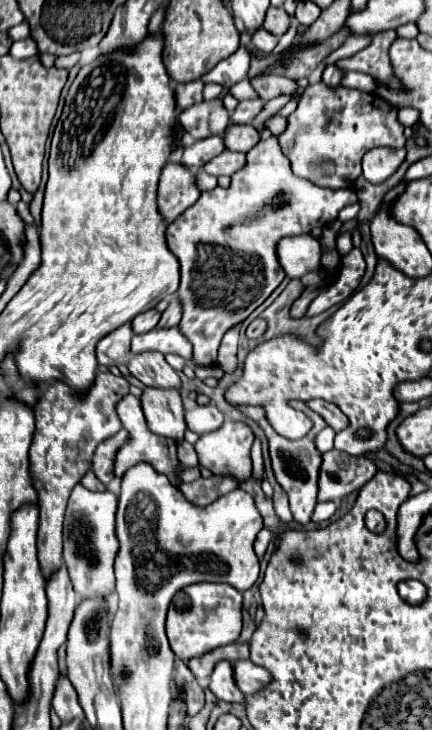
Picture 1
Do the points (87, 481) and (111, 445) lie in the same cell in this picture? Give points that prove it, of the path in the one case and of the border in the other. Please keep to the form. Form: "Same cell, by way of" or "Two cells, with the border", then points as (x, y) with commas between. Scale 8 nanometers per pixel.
Two cells, with the border (91, 469), (93, 470), (93, 473), (97, 476), (97, 479), (99, 479), (101, 483), (104, 483), (107, 486)

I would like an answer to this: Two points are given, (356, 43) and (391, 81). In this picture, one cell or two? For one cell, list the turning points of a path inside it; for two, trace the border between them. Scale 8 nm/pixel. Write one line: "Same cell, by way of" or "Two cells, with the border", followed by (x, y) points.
Two cells, with the border (336, 64), (336, 62), (349, 58), (350, 56), (356, 55), (359, 51), (365, 49), (365, 47), (368, 47), (372, 43), (372, 36)

